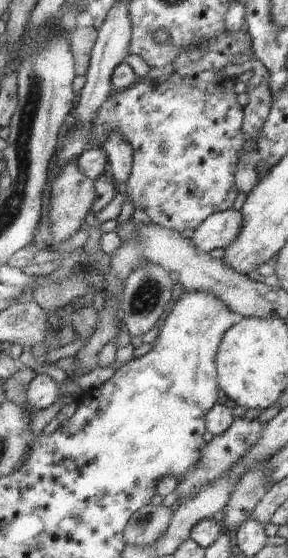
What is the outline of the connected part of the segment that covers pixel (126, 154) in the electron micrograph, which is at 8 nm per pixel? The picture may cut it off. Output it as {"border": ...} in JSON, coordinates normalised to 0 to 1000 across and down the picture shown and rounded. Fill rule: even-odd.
{"border":[[[392,238],[351,263],[372,274],[399,335],[431,342],[469,305],[465,271],[455,256],[420,240]]]}

